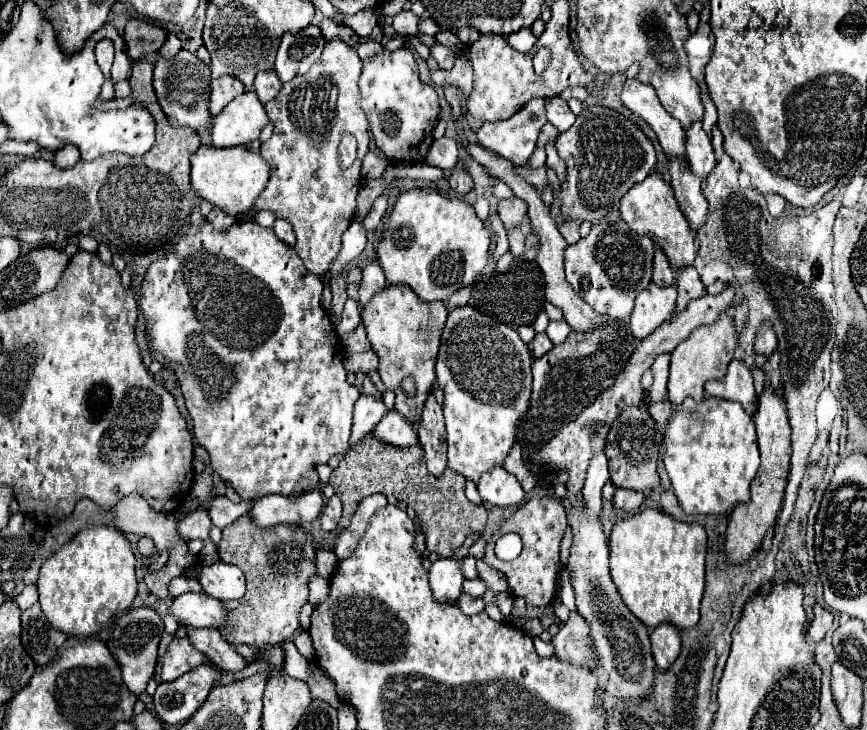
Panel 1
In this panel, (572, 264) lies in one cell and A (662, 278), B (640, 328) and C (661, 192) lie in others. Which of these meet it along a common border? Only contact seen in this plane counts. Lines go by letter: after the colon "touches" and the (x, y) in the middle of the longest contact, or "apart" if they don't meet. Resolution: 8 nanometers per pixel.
A: touches (652, 264)
B: touches (635, 299)
C: touches (637, 232)

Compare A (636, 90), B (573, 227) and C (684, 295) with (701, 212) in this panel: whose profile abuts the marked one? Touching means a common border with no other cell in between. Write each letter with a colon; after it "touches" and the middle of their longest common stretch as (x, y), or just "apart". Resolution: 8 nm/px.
A: touches (677, 159)
B: apart
C: apart

